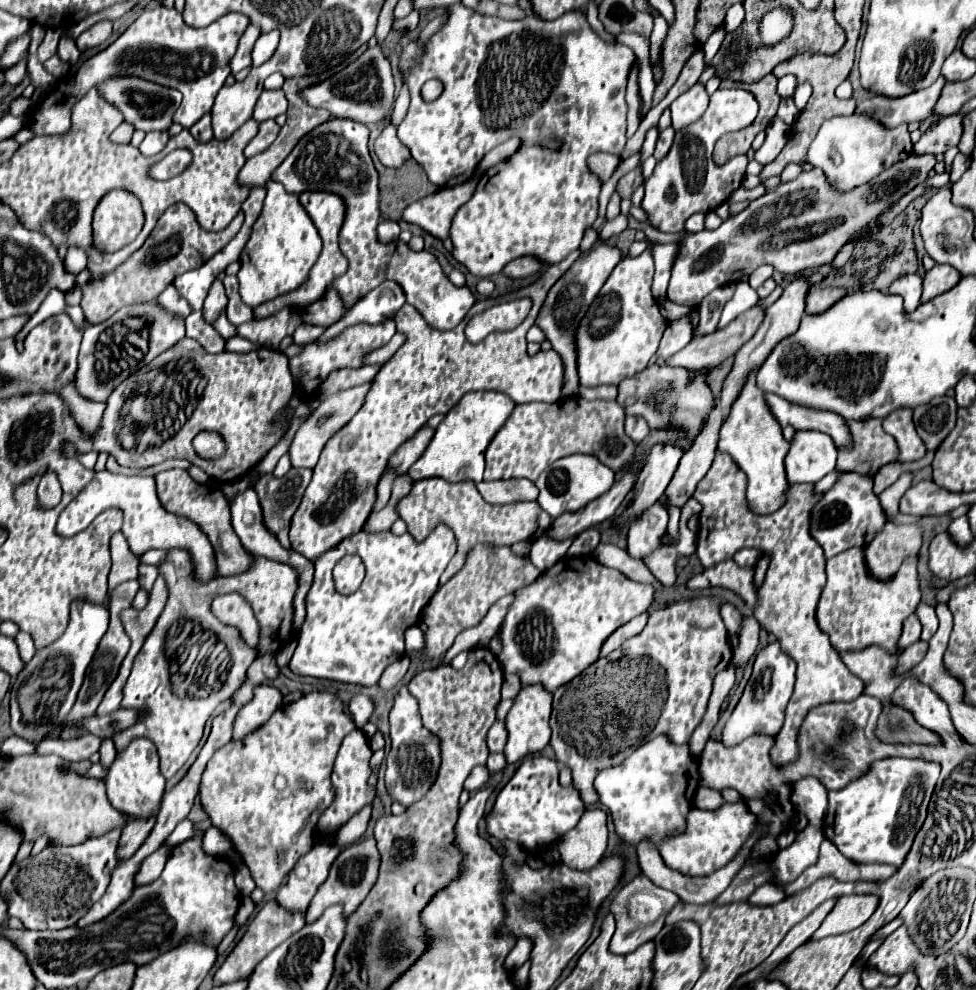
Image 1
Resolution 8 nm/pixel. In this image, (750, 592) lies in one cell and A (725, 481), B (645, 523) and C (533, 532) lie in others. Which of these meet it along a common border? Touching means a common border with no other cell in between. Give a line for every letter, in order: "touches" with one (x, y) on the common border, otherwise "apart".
A: touches (717, 563)
B: apart
C: apart

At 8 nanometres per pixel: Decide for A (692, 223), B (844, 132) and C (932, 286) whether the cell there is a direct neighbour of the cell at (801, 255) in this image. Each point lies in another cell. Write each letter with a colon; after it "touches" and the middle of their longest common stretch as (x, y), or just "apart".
A: touches (696, 232)
B: touches (859, 185)
C: apart

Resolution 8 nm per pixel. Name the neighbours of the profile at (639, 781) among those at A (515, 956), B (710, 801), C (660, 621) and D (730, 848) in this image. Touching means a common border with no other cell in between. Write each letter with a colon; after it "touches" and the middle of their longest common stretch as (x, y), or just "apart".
A: apart
B: touches (694, 796)
C: touches (628, 756)
D: touches (682, 830)

